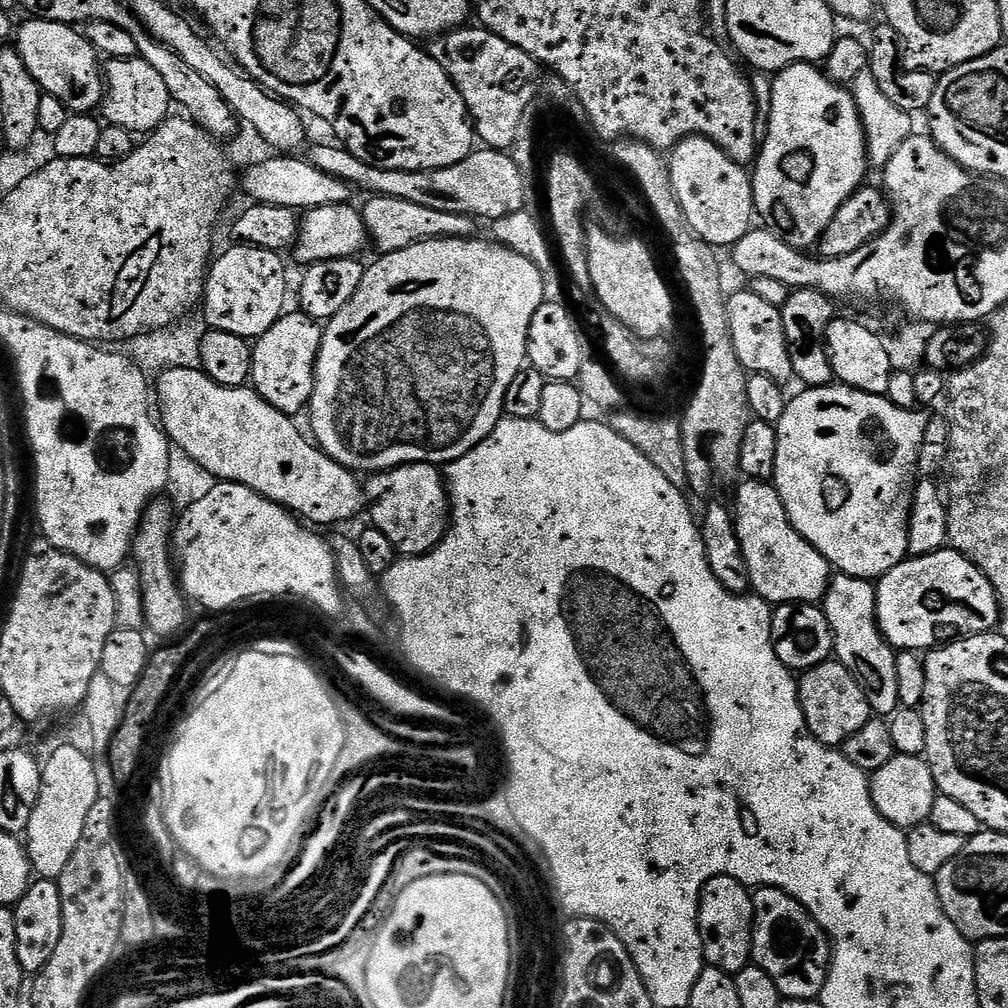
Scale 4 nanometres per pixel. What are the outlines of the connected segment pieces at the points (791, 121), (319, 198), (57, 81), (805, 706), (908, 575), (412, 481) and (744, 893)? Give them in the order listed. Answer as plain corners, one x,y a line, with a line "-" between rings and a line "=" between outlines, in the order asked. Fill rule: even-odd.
791,64
790,67
784,68
775,73
772,84
772,97
768,100
768,133
763,133
762,143
758,148
758,155
754,161
754,167
751,169
752,177
752,203
754,212
757,217
760,216
765,225
769,229
775,231
776,235
781,236
792,248
808,250
808,247
819,245
820,235
826,230
826,226
830,226
830,222
834,218
834,214
838,214
838,210
842,206
842,202
846,202
857,190
865,183
864,175
870,172
868,163
868,140
864,137
864,123
860,121
860,111
856,105
856,98
852,95
847,87
841,86
832,79
831,76
825,74
815,64
=
279,154
273,161
247,169
242,176
245,188
257,204
277,204
297,210
311,210
318,206
334,206
349,203
353,198
353,185
336,176
322,174
318,166
308,163
307,159
292,154
-
300,159
300,160
296,160
=
28,18
21,28
19,25
15,29
14,47
22,62
26,62
26,70
30,70
32,77
40,83
41,89
61,100
69,113
92,114
101,107
106,91
102,60
83,31
71,24
=
835,658
822,662
811,668
809,672
803,673
798,680
798,691
800,709
806,718
806,726
810,734
814,734
818,742
827,744
829,748
839,749
848,741
850,734
858,734
858,730
862,730
862,726
866,726
866,722
873,719
874,713
870,702
866,702
866,694
862,694
862,686
858,686
854,674
850,674
850,670
846,670
846,666
842,666
=
951,548
907,557
879,577
876,585
876,618
880,630
900,652
926,652
956,639
993,631
999,625
1000,601
993,584
969,559
=
405,464
402,468
391,468
388,472
377,472
367,477
363,485
366,497
366,516
369,516
371,527
382,530
386,538
396,548
401,557
425,556
437,548
450,523
450,505
446,476
435,464
=
729,876
710,878
700,892
698,922
705,965
733,974
748,967
752,960
754,926
754,906
749,885

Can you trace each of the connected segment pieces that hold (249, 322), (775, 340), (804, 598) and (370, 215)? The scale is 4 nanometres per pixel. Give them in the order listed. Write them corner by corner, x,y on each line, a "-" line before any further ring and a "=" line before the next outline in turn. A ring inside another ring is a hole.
235,246
211,261
204,282
202,297
202,319
211,330
222,330
226,334
238,334
252,342
257,336
266,334
274,322
278,322
286,311
288,300
288,276
284,273
281,253
265,248
=
750,290
731,293
728,296
726,314
730,322
730,342
734,342
734,354
738,354
738,362
749,374
766,374
766,378
774,378
781,386
793,379
792,358
786,342
786,329
782,326
782,314
774,302
766,302
766,298
758,298
=
749,479
743,483
735,489
734,519
738,542
742,542
742,554
746,558
751,591
773,606
823,601
830,579
828,559
798,534
786,514
786,506
782,506
778,490
771,483
=
373,195
368,205
363,205
362,215
368,228
371,243
377,244
381,253
397,252
423,240
451,240
473,235
477,221
470,216
450,214
442,210
426,210
426,206
414,206
414,202
402,202
402,198

